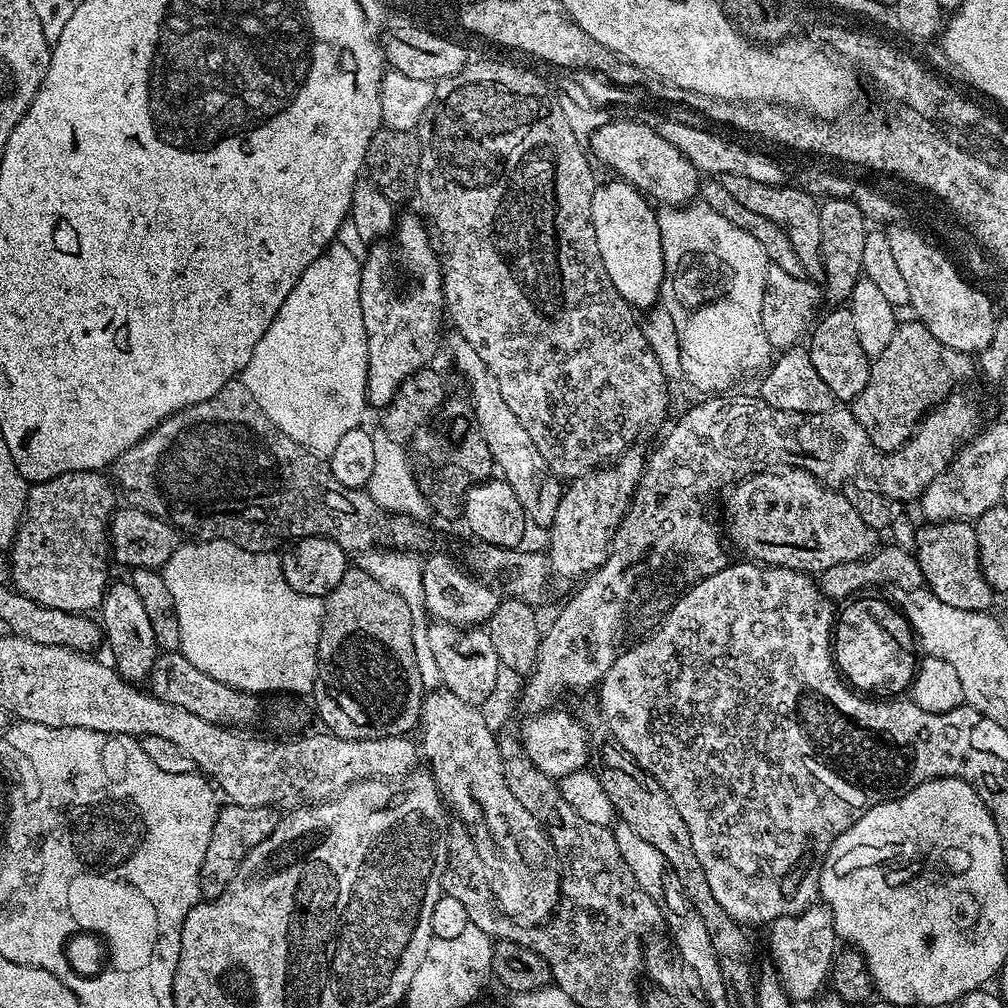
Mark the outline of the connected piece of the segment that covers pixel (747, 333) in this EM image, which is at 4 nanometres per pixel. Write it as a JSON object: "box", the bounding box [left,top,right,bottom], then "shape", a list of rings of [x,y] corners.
{"box":[643,202,774,394],"shape":[[[703,202],[661,207],[656,221],[662,238],[664,281],[660,287],[660,300],[665,309],[653,306],[643,313],[644,337],[650,342],[650,350],[654,350],[654,358],[658,358],[658,366],[662,366],[662,374],[670,382],[685,376],[704,394],[723,393],[731,389],[728,387],[743,372],[759,373],[774,352],[768,345],[766,330],[762,330],[762,298],[770,267],[768,255],[751,234],[738,230],[734,222],[722,218],[722,214]]]}

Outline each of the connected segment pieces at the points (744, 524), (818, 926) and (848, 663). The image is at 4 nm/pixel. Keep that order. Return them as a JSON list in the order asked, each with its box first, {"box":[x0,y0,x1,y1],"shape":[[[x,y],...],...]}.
[{"box":[724,467,878,574],"shape":[[[781,467],[779,470],[756,473],[753,476],[747,476],[745,480],[737,480],[735,484],[727,489],[727,492],[728,501],[724,504],[725,510],[728,511],[727,535],[729,532],[732,535],[733,542],[740,547],[740,552],[744,555],[741,557],[757,564],[767,564],[773,568],[789,568],[790,570],[798,570],[799,572],[807,572],[809,574],[823,574],[826,570],[830,570],[830,566],[838,566],[846,562],[865,559],[871,556],[877,547],[876,538],[878,538],[878,532],[862,522],[862,519],[858,516],[858,511],[852,505],[851,499],[847,495],[844,497],[843,491],[837,490],[835,487],[828,487],[804,468]]]},{"box":[768,906,838,1002],"shape":[[[813,906],[793,916],[778,918],[771,924],[769,932],[772,932],[768,936],[771,963],[793,1002],[810,999],[823,984],[825,987],[829,983],[832,962],[838,951],[838,937],[827,908]]]},{"box":[833,598,918,696],"shape":[[[880,598],[851,599],[841,616],[837,617],[833,631],[833,659],[845,681],[857,691],[872,696],[896,696],[911,685],[918,667],[916,651],[916,636],[904,618],[903,613],[893,605],[890,606]]]}]

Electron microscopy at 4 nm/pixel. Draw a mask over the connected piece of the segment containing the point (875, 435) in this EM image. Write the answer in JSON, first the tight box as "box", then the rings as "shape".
{"box":[850,318,974,452],"shape":[[[909,318],[897,327],[890,346],[875,357],[866,386],[851,401],[850,409],[874,446],[894,452],[911,438],[924,416],[960,388],[972,368],[974,372],[974,360],[969,353],[938,342],[925,324]]]}

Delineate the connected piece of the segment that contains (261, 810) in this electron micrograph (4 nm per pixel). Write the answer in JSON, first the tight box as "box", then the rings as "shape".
{"box":[200,802,278,900],"shape":[[[231,802],[225,803],[216,813],[214,830],[208,833],[208,845],[206,854],[202,858],[202,870],[200,871],[200,895],[203,899],[213,900],[230,886],[232,873],[236,871],[244,855],[258,842],[270,838],[270,834],[276,829],[278,823],[277,809],[266,806],[238,806]]]}

